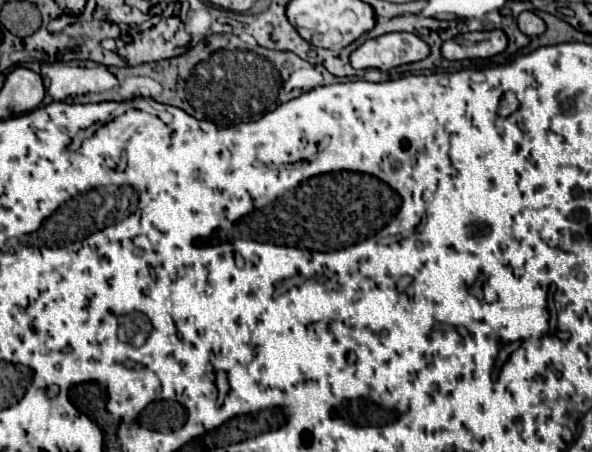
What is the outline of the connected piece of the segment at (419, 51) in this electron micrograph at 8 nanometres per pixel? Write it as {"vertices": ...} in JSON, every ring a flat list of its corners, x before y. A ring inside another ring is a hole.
{"vertices":[[389,32,379,38,365,40,355,52,351,52,349,62,353,68,379,68,389,70,401,64,419,62,429,56,427,44,415,34]]}

